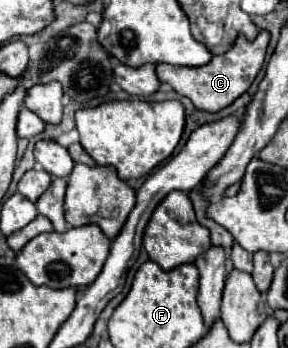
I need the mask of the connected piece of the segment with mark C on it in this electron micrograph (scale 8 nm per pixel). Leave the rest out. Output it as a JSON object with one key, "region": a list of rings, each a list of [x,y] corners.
{"region":[[[259,31],[255,41],[247,41],[245,37],[239,37],[227,53],[215,55],[209,65],[203,65],[203,67],[157,65],[157,77],[159,77],[159,81],[169,83],[179,95],[189,97],[197,109],[207,111],[207,113],[217,113],[217,111],[225,109],[227,105],[231,105],[241,93],[245,93],[249,89],[249,85],[253,83],[253,79],[257,77],[257,73],[263,67],[269,39],[271,39],[269,31]]]}

